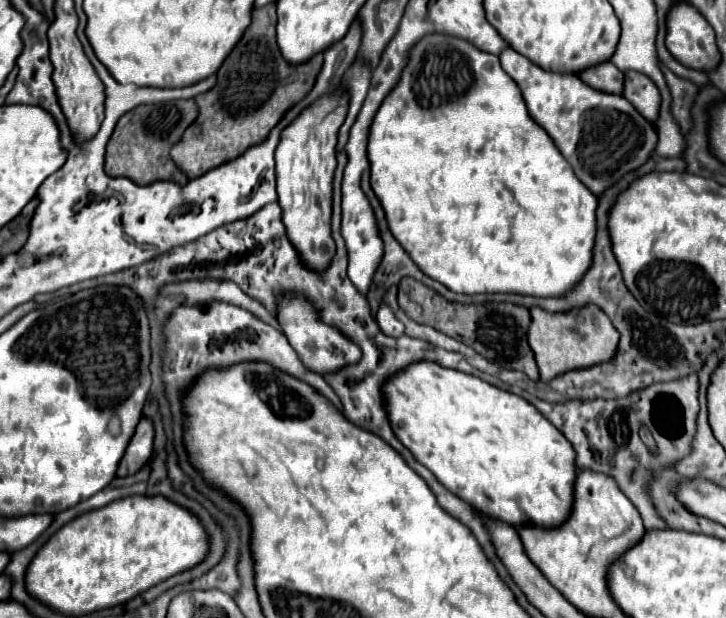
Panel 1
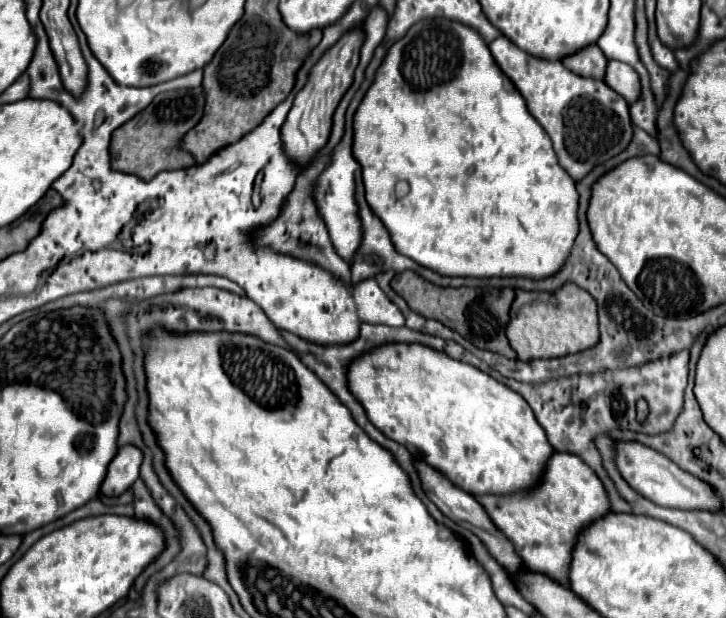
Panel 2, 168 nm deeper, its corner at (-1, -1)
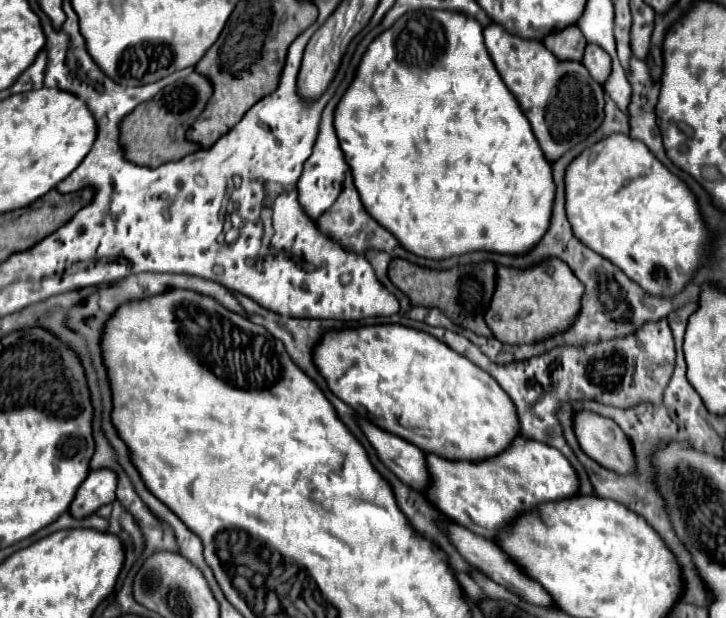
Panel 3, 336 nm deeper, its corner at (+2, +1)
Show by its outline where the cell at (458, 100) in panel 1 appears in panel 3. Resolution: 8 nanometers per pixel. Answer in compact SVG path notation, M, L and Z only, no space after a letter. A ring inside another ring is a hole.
M425 10L425 12L411 12L399 18L391 30L379 34L367 48L357 76L351 82L349 90L341 98L337 112L335 112L335 128L339 136L341 150L345 154L347 164L351 166L355 186L361 194L361 202L365 210L381 224L395 234L399 244L423 258L429 260L443 260L451 256L463 256L469 252L497 252L509 256L523 256L529 254L545 236L551 226L553 204L555 204L555 182L551 174L551 164L545 160L539 142L527 122L525 114L521 112L515 96L505 86L503 78L499 76L485 44L483 44L483 28L473 18L465 14L447 12L447 10Z

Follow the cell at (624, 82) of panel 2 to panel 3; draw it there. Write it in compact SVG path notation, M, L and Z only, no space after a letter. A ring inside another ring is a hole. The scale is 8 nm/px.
M595 44L587 46L587 54L583 56L583 66L587 66L591 78L595 78L599 84L605 84L611 76L611 56Z

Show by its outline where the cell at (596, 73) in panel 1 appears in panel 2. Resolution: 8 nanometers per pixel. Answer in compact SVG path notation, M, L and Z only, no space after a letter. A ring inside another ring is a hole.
M592 44L590 48L582 48L582 52L574 52L574 56L568 56L566 60L562 60L562 64L574 74L592 76L598 80L602 80L606 72L606 56L596 44Z

